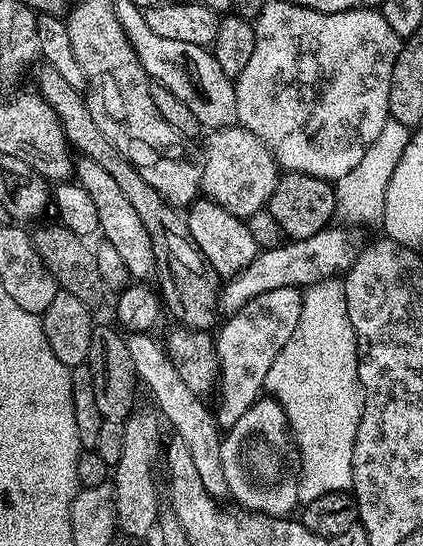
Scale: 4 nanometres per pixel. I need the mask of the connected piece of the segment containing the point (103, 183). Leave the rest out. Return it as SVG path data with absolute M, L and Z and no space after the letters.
M80 156L74 162L74 178L94 200L95 210L98 211L98 220L100 221L99 233L122 256L128 269L129 279L140 284L155 279L158 273L156 271L154 244L150 244L150 232L146 232L146 224L142 224L138 212L131 206L129 198L122 192L122 187L114 181L114 176L110 176L110 172L106 172L106 168L102 168L102 164L94 164L94 160Z

